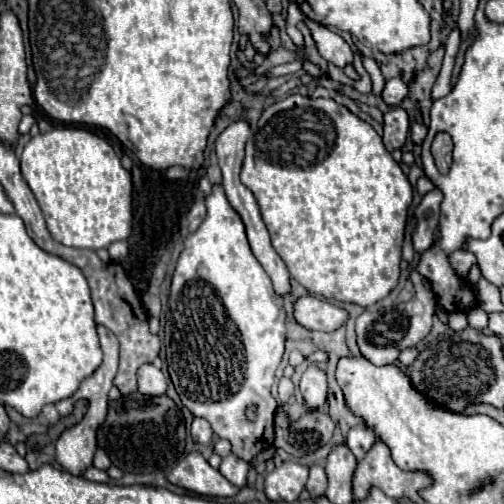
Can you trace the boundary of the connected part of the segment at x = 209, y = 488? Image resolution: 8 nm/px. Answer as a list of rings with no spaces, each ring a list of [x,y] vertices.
[[[198,452],[182,458],[178,466],[168,474],[168,480],[180,488],[202,496],[228,498],[238,492],[238,488],[230,484],[218,470],[214,470]]]

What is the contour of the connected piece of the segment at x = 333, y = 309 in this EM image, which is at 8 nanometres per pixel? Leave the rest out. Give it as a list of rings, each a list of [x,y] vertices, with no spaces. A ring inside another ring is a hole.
[[[310,294],[300,296],[294,302],[294,320],[304,328],[332,332],[338,326],[342,326],[346,318],[348,318],[346,310]]]

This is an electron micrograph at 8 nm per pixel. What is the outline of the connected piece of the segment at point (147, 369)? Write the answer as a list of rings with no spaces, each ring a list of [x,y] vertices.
[[[152,364],[140,366],[138,368],[138,392],[146,396],[162,396],[166,392],[164,374]]]

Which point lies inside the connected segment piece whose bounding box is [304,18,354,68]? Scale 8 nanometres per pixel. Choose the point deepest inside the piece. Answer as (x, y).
(332, 47)

